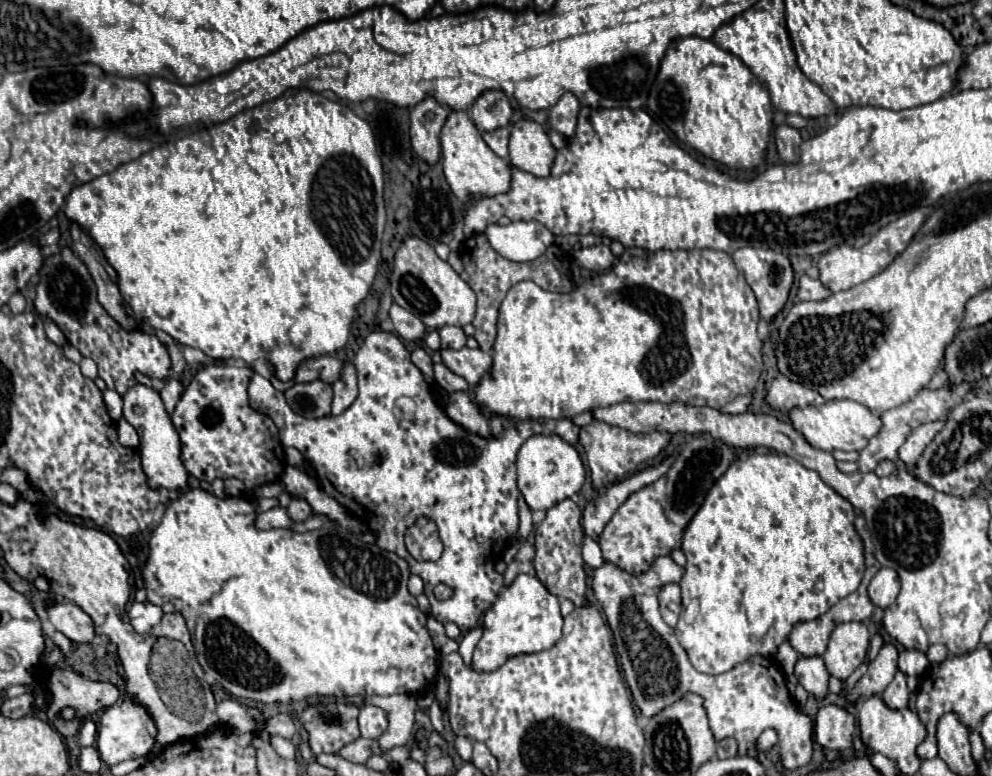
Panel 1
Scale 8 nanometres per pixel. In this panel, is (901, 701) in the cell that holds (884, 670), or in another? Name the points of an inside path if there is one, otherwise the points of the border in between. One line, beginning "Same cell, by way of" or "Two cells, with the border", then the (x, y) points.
Two cells, with the border (881, 696), (882, 693), (886, 690), (886, 687), (888, 687), (888, 685), (892, 682), (892, 679), (894, 679), (894, 675), (899, 670)

